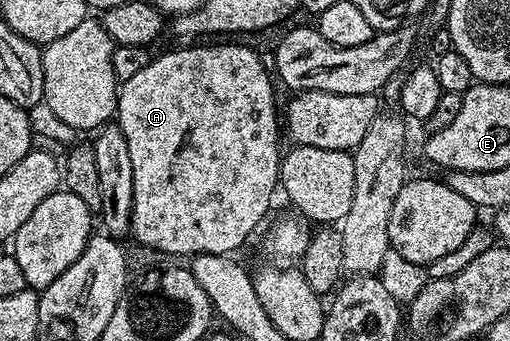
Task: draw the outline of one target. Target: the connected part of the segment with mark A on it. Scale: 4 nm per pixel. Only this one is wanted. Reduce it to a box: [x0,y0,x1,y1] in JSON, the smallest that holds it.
[115,44,283,256]

